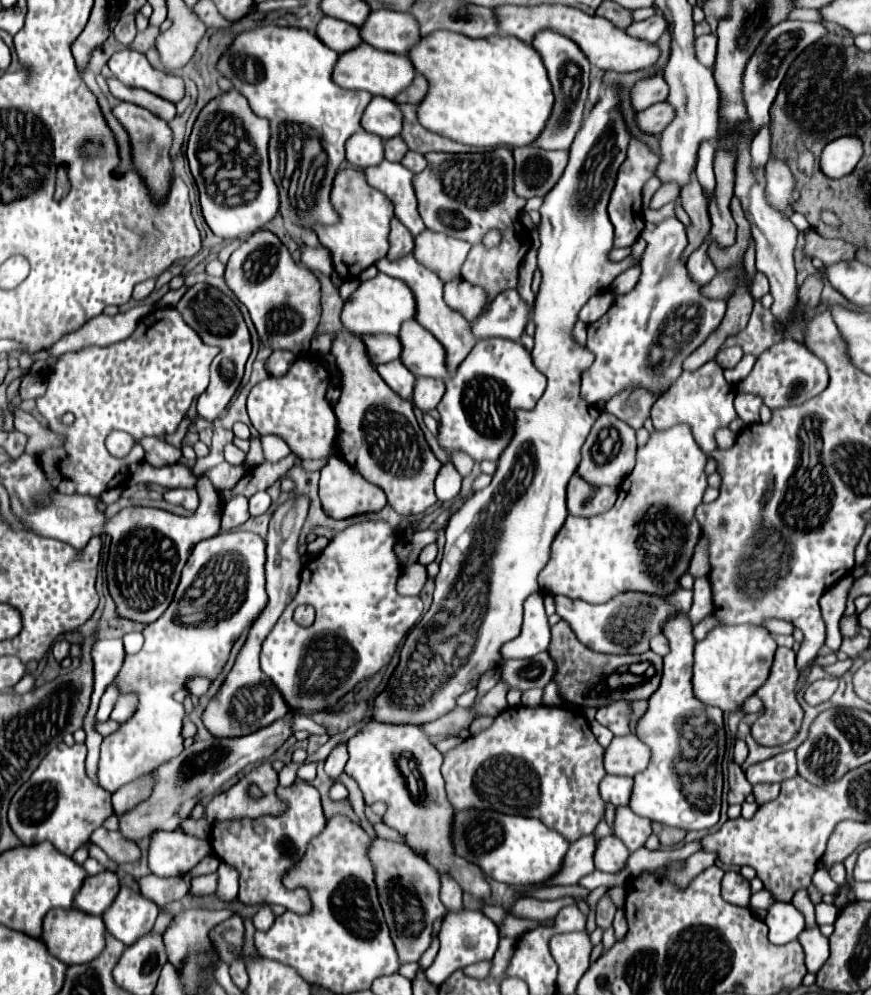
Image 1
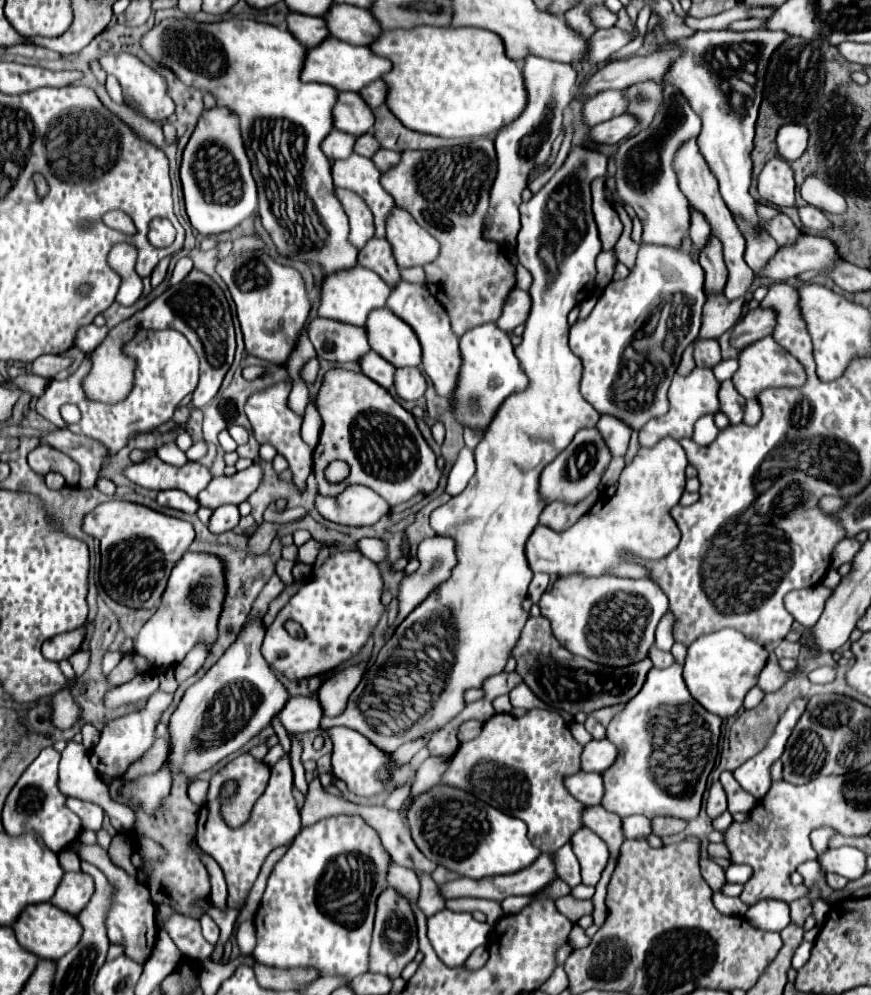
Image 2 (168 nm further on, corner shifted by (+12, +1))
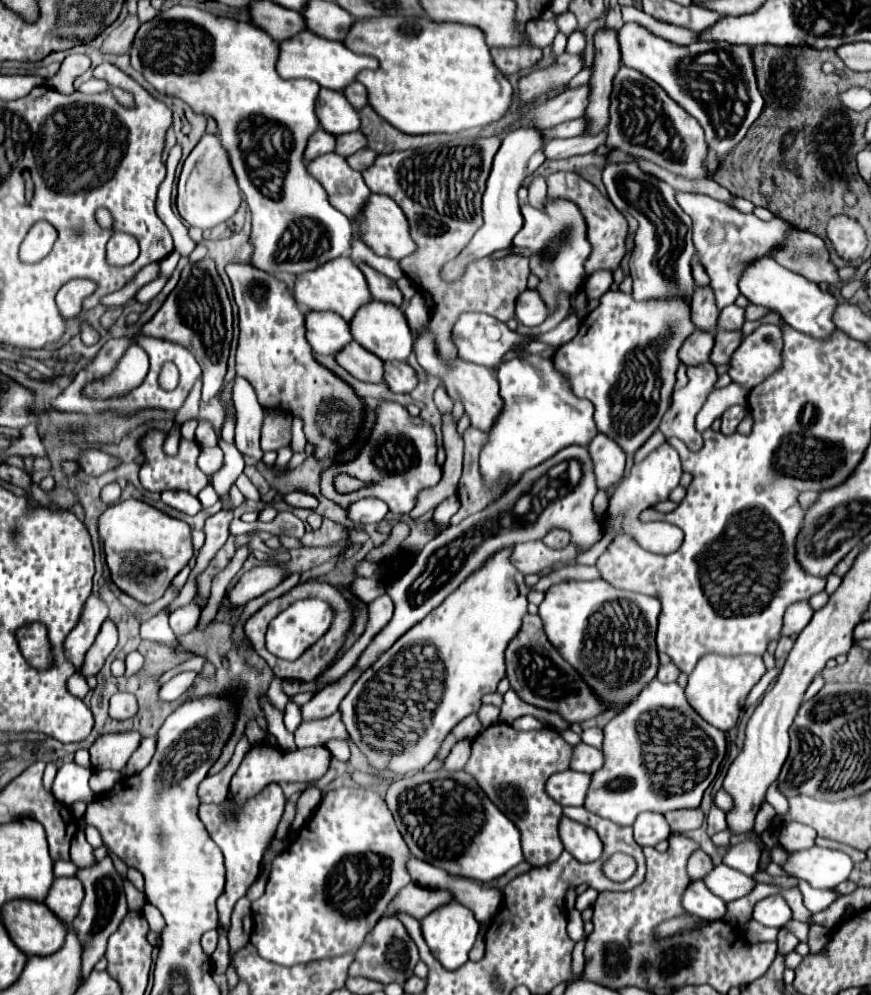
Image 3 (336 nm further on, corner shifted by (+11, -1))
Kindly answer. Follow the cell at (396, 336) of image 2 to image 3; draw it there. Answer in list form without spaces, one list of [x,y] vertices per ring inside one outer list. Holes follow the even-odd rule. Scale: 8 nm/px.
[[[370,300],[370,304],[362,306],[358,310],[358,314],[354,314],[354,318],[350,322],[350,330],[352,330],[354,340],[360,346],[364,346],[368,352],[376,354],[384,362],[392,362],[392,360],[404,362],[412,354],[412,330],[406,322],[404,312],[394,304]]]

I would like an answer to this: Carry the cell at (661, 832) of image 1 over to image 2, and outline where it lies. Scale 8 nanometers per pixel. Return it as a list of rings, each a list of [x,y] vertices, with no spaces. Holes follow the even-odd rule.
[[[661,816],[661,818],[653,820],[653,832],[661,838],[669,836],[669,834],[679,834],[685,830],[685,826],[687,826],[687,822],[679,820],[679,818],[663,818]]]

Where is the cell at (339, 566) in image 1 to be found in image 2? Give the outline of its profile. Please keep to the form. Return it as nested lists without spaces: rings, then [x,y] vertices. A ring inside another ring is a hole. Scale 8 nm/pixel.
[[[337,550],[321,568],[313,570],[311,582],[307,582],[281,608],[273,624],[267,628],[261,646],[263,658],[271,668],[275,668],[275,672],[291,680],[301,680],[337,668],[361,650],[379,616],[387,610],[387,606],[381,604],[381,592],[383,580],[375,562],[365,558],[359,550]],[[287,620],[299,622],[307,636],[291,638],[285,630]]]

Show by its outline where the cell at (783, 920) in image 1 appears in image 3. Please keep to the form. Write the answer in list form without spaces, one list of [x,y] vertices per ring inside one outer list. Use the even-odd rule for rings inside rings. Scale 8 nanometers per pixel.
[[[768,896],[754,906],[752,918],[764,926],[780,928],[792,918],[792,910],[782,896]]]

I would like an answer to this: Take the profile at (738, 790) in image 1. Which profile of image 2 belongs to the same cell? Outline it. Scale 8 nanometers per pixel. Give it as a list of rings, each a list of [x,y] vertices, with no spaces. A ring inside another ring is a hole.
[[[713,782],[709,788],[709,796],[707,796],[707,816],[711,820],[715,820],[717,816],[721,816],[727,810],[727,798],[725,798],[725,790],[719,782]]]

